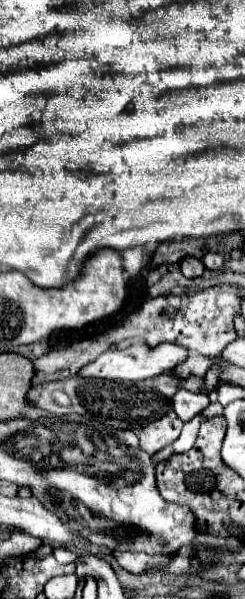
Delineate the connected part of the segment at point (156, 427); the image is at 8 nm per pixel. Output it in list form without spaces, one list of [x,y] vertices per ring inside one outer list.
[[[169,411],[161,419],[151,421],[139,431],[139,447],[143,447],[143,451],[147,451],[149,455],[155,455],[163,447],[179,439],[181,427],[183,427],[183,421],[173,411]]]

